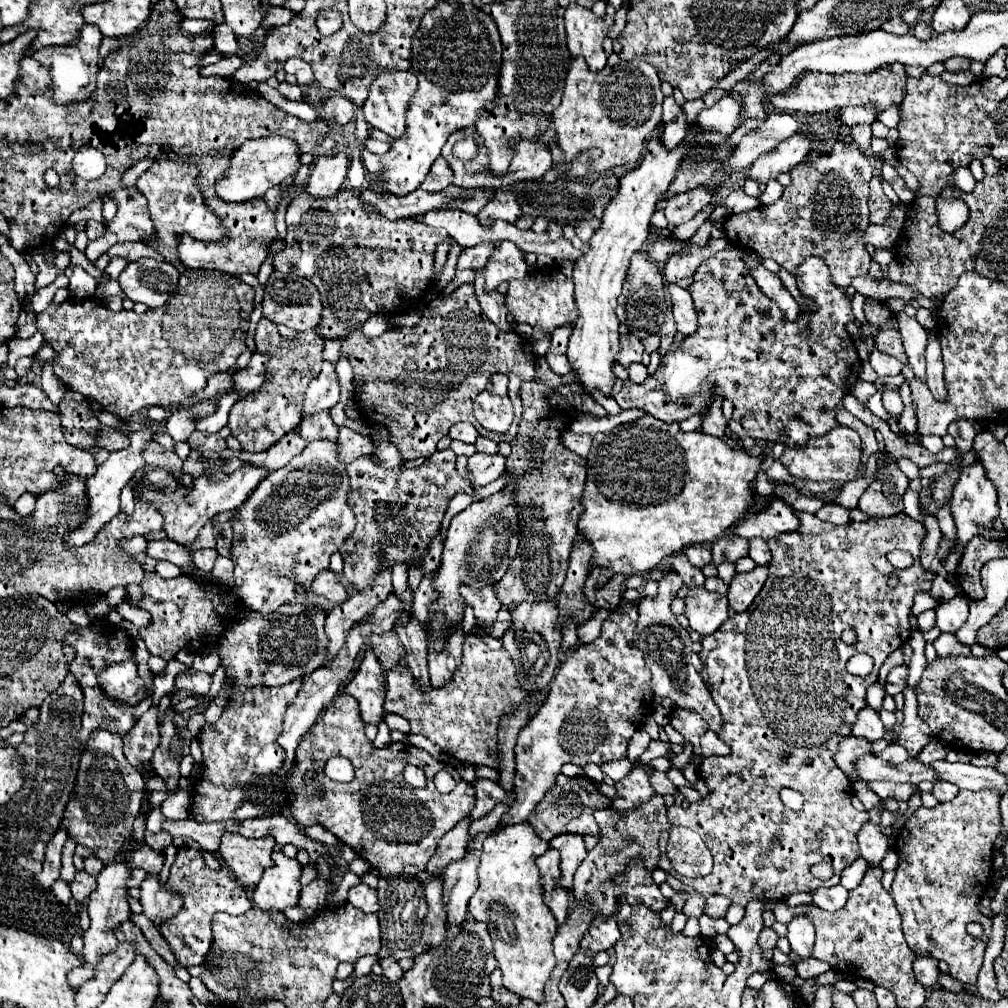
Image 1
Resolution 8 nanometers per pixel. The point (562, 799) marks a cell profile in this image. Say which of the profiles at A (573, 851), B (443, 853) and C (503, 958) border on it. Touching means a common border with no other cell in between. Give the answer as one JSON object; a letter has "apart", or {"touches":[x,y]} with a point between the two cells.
{"A":{"touches":[565,833]},"B":"apart","C":{"touches":[536,833]}}

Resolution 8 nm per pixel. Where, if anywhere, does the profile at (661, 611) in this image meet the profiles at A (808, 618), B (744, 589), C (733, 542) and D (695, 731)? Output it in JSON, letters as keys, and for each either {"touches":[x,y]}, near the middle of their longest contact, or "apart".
{"A":{"touches":[713,701]},"B":"apart","C":"apart","D":{"touches":[697,713]}}

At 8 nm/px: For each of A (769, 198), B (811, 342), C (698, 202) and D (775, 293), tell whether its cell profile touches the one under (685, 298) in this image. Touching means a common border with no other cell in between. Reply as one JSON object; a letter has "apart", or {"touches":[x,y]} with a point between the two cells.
{"A":"apart","B":{"touches":[695,312]},"C":"apart","D":"apart"}

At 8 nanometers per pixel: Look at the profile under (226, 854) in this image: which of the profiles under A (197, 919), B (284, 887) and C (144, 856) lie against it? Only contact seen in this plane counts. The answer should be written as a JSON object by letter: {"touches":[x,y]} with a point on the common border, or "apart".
{"A":{"touches":[233,876]},"B":{"touches":[267,868]},"C":"apart"}

